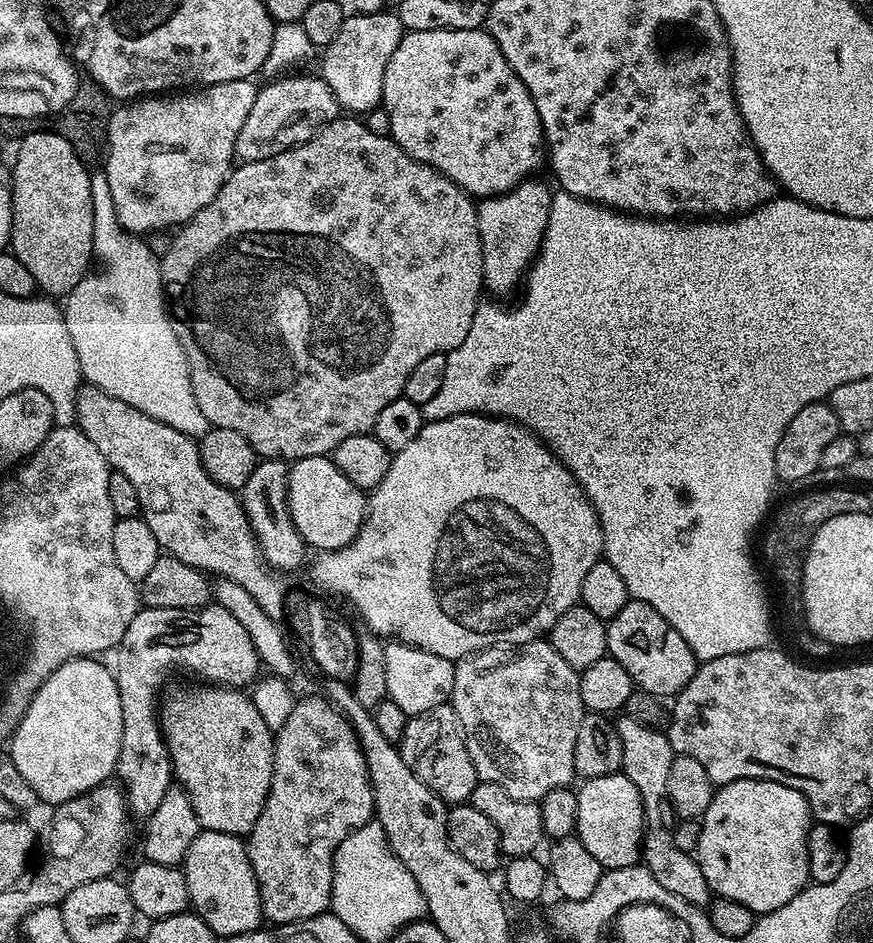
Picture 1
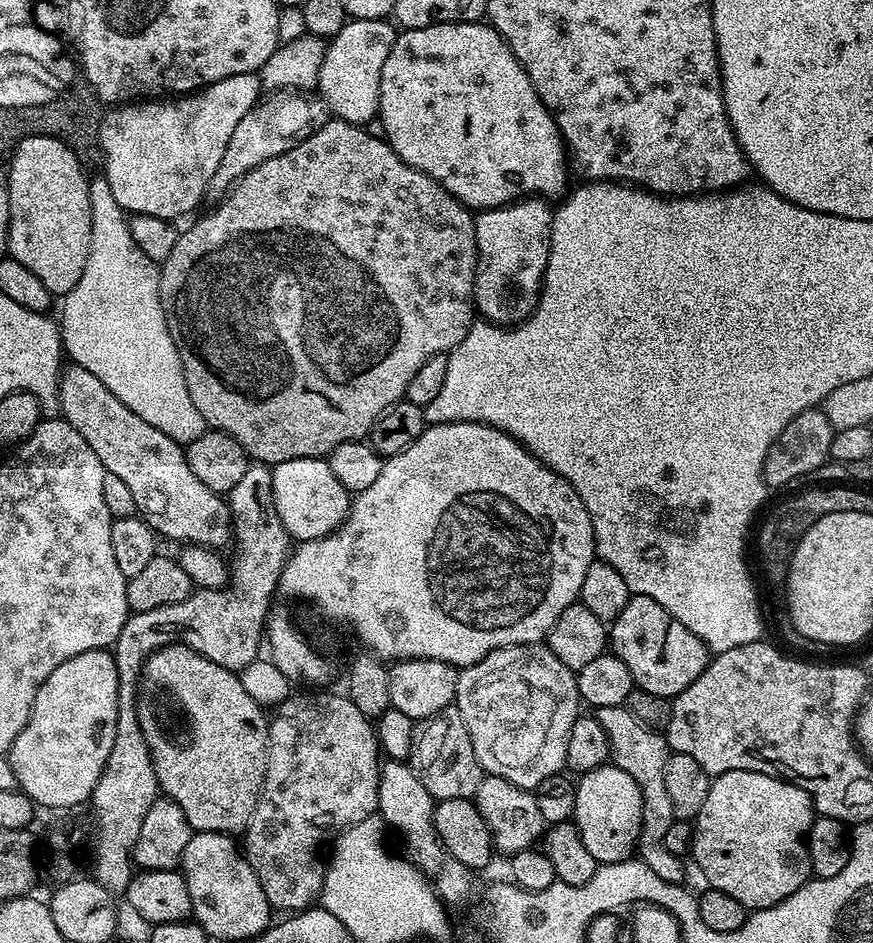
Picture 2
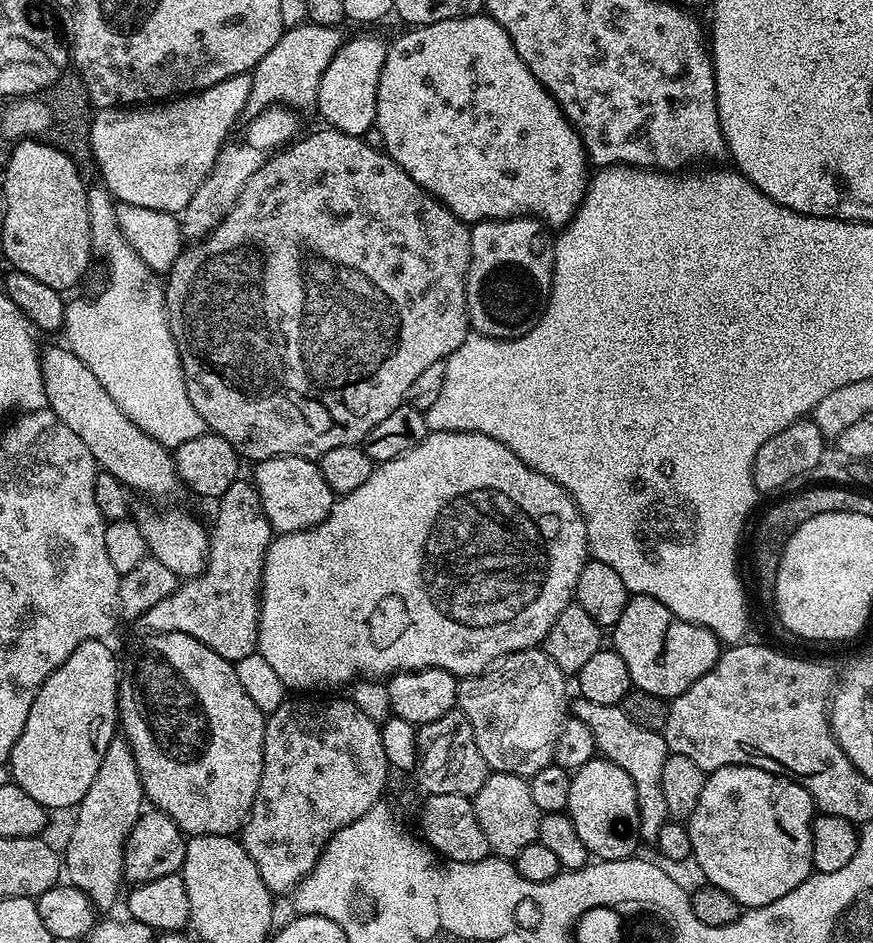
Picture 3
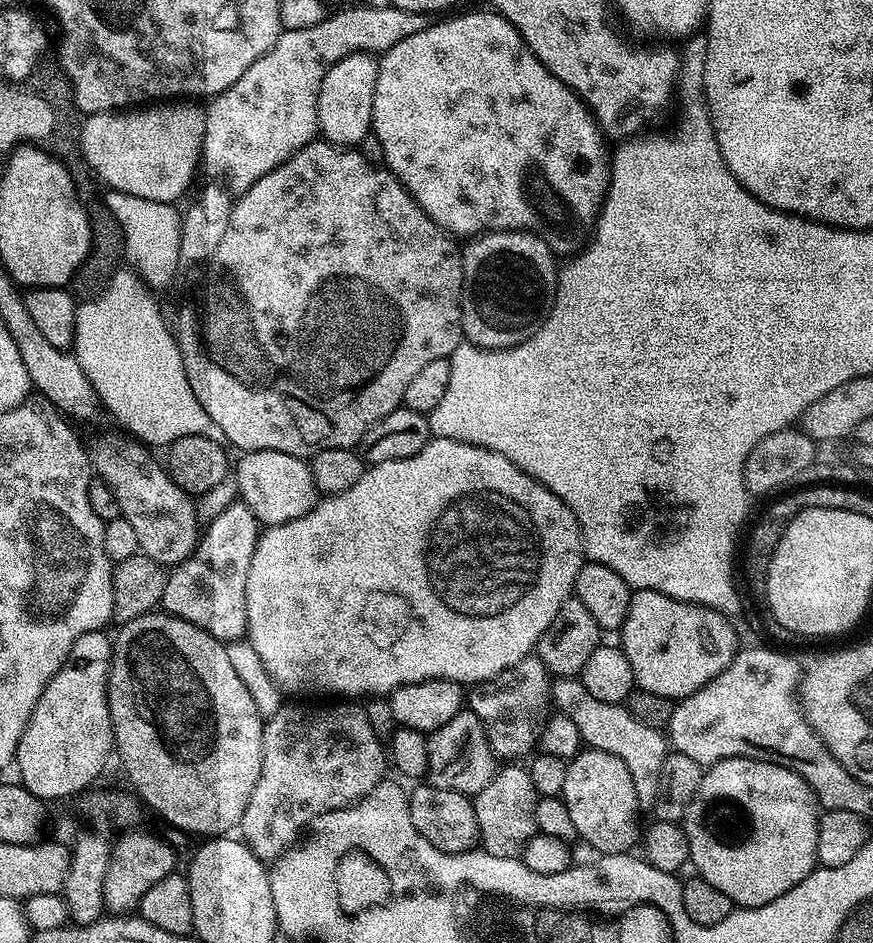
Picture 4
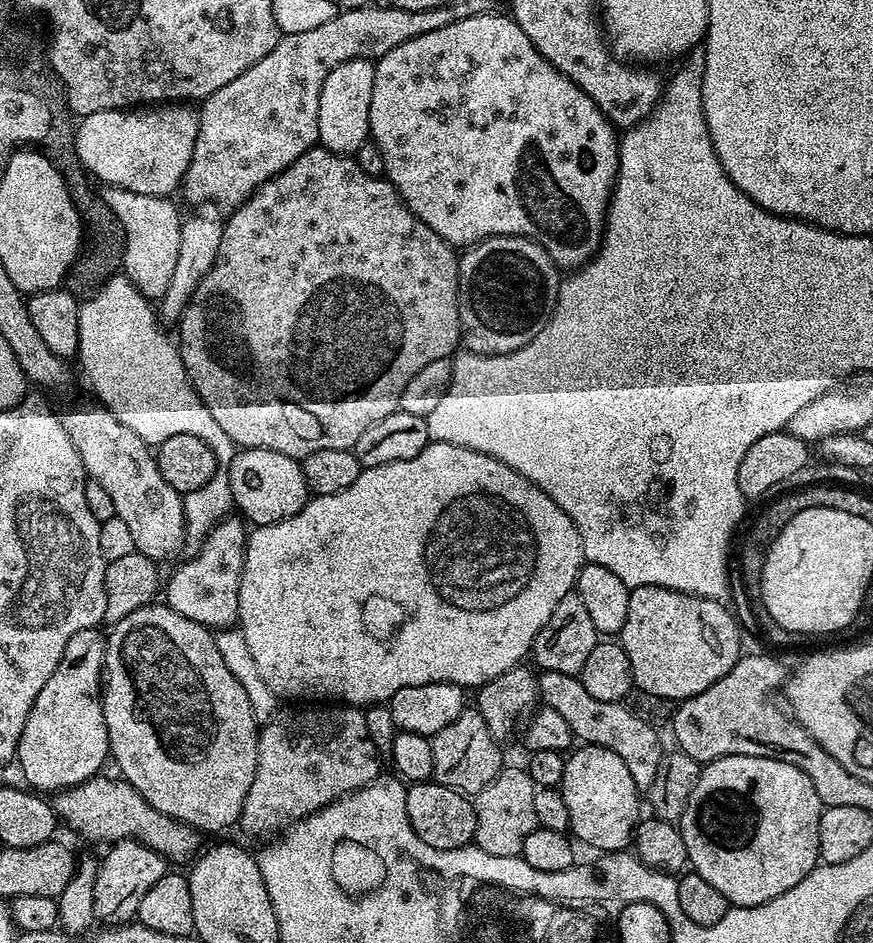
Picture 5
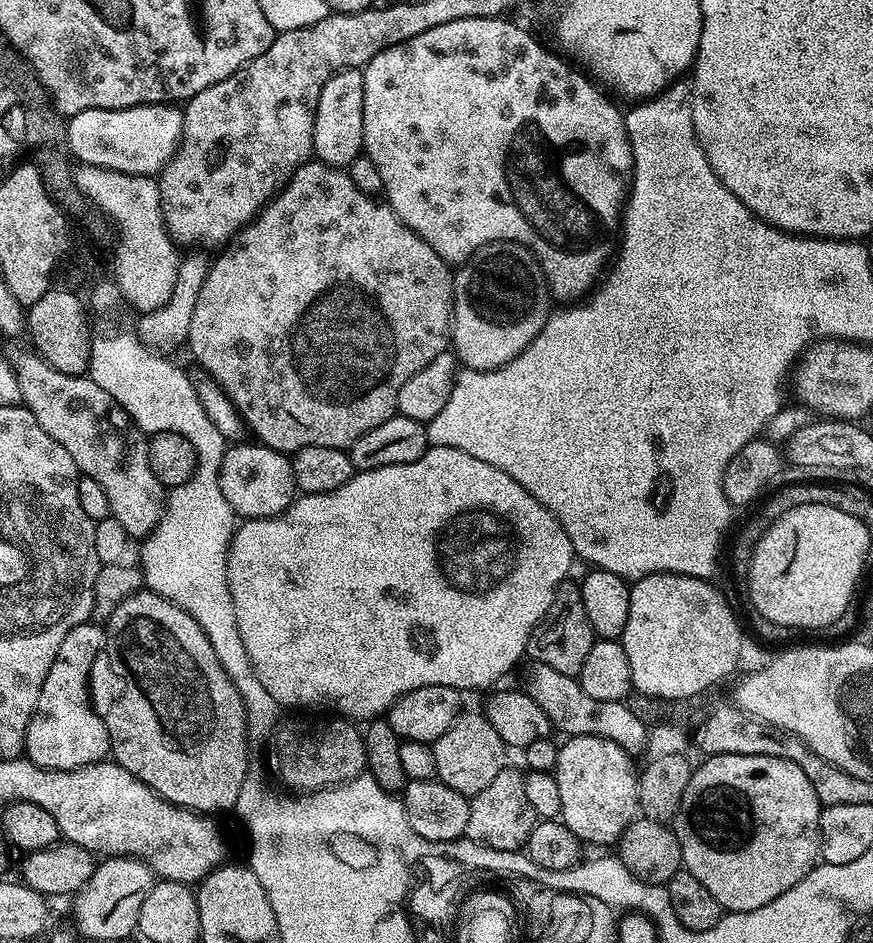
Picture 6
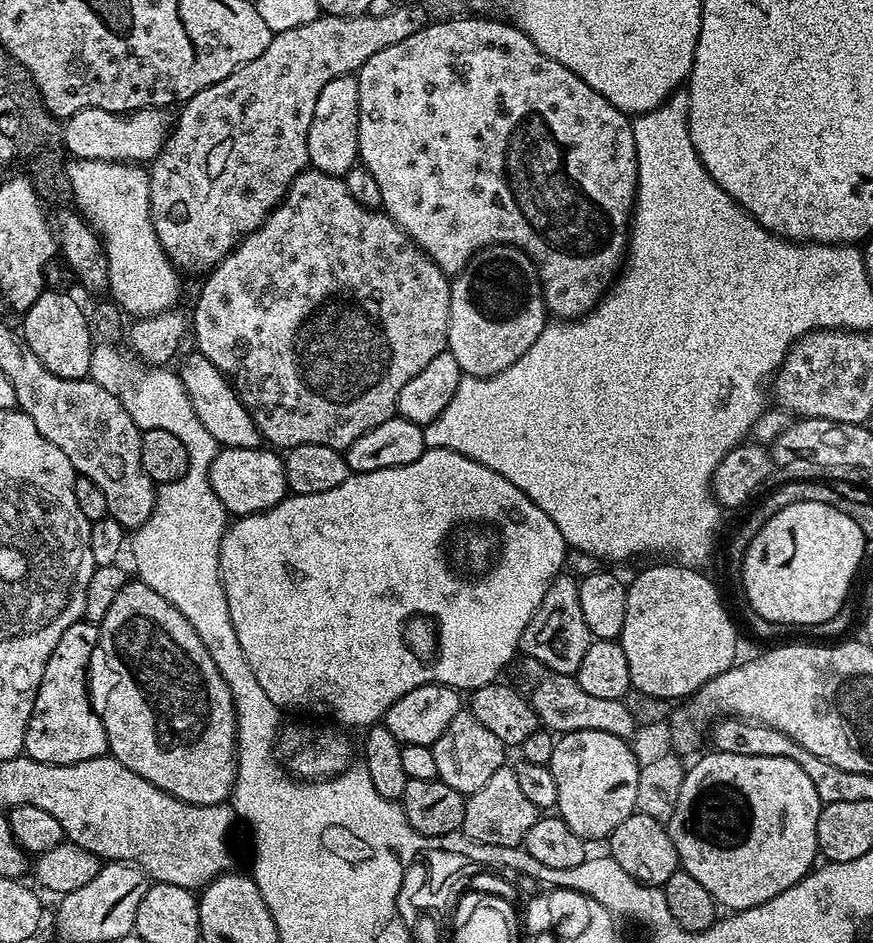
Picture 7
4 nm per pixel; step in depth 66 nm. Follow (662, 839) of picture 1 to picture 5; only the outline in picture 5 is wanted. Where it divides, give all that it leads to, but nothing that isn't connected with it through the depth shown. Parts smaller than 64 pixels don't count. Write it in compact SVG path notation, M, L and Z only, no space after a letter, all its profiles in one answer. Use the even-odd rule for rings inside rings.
M541 671L538 676L538 696L543 707L558 710L558 714L562 714L566 726L570 726L577 741L614 750L614 754L618 754L618 758L626 762L626 767L630 769L630 778L634 778L637 789L647 790L652 785L662 755L655 727L636 718L623 703L598 702L598 698L586 694L586 686L582 686L580 679L575 676Z

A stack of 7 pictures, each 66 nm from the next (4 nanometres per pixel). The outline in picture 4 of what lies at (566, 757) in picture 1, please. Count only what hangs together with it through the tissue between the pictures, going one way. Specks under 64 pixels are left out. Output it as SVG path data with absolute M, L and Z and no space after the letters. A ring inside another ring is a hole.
M533 654L502 670L494 678L475 685L467 693L466 704L482 722L492 755L504 762L516 762L521 759L519 756L528 758L533 755L538 744L538 733L550 712L551 698L548 667Z

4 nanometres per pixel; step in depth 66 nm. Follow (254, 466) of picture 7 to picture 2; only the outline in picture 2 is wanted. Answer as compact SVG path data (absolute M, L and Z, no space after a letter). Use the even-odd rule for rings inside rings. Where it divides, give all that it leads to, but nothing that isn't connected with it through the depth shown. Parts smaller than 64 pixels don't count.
M294 458L272 468L274 510L293 541L317 540L329 536L348 519L350 494L330 470L327 459Z

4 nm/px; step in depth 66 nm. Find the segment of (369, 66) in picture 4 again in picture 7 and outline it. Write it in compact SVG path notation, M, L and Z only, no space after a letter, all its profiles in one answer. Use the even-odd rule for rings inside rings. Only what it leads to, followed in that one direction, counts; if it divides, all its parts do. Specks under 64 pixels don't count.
M355 75L335 76L322 86L322 94L314 102L314 118L308 135L308 163L315 171L343 178L358 163L359 93Z

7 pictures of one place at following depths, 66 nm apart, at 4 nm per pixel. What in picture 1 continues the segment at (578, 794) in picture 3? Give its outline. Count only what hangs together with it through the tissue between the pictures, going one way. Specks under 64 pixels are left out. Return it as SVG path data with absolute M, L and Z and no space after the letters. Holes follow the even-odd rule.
M623 771L606 774L602 778L590 778L581 783L578 798L578 818L575 835L598 858L605 870L635 868L642 860L644 843L644 807L638 794L638 786L626 778Z

